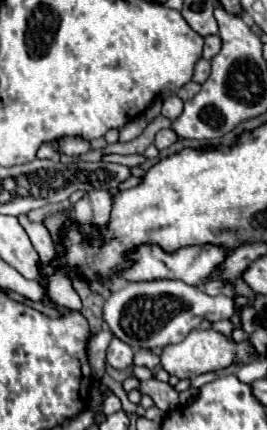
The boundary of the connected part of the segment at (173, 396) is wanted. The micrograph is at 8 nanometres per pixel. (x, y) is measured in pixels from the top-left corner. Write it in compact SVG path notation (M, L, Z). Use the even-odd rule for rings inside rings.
M157 378L141 380L139 382L139 392L151 396L155 406L163 412L175 410L175 406L179 406L179 394L173 390L173 386L165 384L165 382L159 382Z

